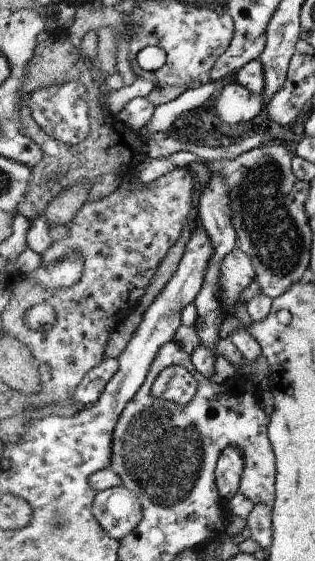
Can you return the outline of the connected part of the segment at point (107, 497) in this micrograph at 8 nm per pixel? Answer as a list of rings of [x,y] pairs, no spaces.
[[[124,485],[101,491],[94,511],[104,530],[119,541],[134,533],[144,519],[142,500]]]

